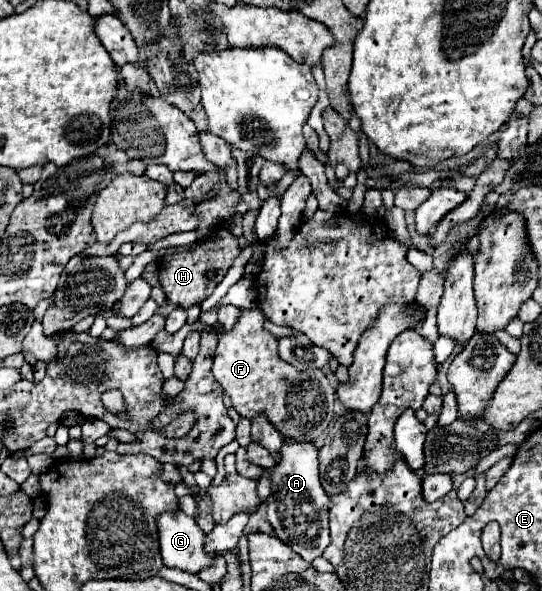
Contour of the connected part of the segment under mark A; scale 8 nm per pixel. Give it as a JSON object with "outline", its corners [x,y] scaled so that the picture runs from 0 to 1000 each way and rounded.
{"outline":[[[528,746],[520,780],[502,797],[502,838],[494,841],[494,882],[506,902],[561,949],[576,953],[609,922],[605,905],[605,841],[587,807],[587,760]]]}

